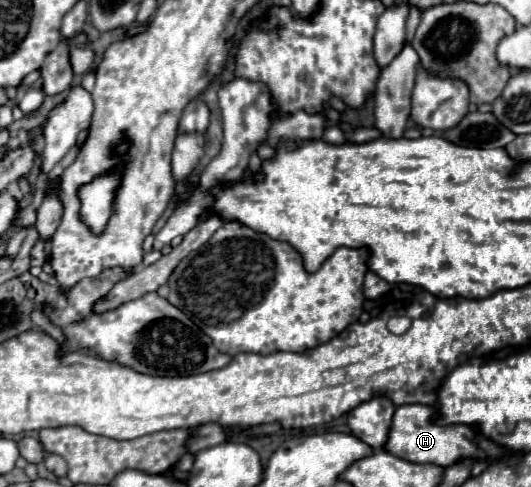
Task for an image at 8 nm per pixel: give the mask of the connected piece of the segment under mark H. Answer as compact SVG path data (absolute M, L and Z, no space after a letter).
M399 405L393 413L393 421L389 427L389 437L385 443L385 451L389 451L395 457L401 457L405 461L413 463L433 463L439 467L449 467L453 459L465 459L465 455L473 455L473 459L497 459L503 453L509 453L495 445L493 441L475 435L475 431L469 425L439 425L437 423L439 413L435 407L429 405Z

